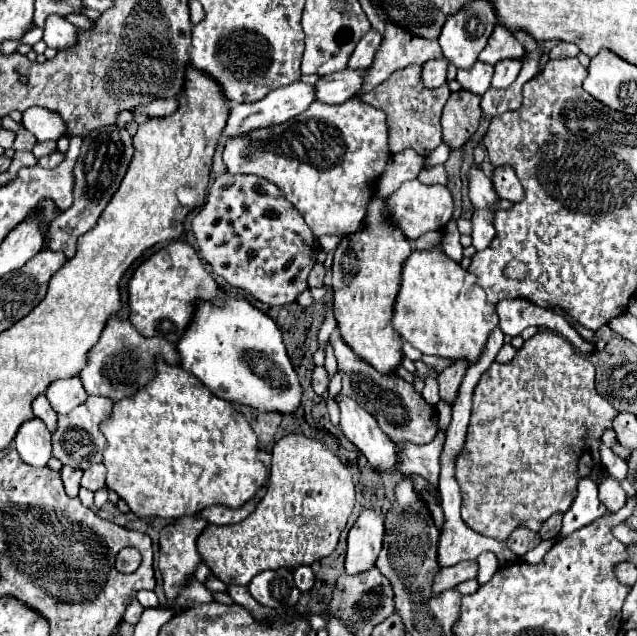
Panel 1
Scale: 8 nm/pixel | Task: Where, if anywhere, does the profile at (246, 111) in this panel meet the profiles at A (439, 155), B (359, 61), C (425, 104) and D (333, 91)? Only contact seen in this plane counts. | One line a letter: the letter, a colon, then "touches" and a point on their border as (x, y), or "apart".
A: apart
B: apart
C: apart
D: touches (315, 92)

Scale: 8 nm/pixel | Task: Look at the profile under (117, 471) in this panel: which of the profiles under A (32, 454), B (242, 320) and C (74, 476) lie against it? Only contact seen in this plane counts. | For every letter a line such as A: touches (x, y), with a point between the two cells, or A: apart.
A: apart
B: touches (204, 385)
C: apart

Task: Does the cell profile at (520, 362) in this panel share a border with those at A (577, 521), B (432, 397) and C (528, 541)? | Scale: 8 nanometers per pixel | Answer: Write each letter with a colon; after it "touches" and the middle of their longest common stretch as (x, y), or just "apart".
A: touches (577, 490)
B: apart
C: touches (521, 527)

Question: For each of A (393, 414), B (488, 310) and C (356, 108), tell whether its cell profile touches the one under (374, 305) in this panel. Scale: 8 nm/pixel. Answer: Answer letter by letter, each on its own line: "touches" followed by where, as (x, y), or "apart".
A: touches (361, 358)
B: touches (396, 299)
C: touches (367, 206)

